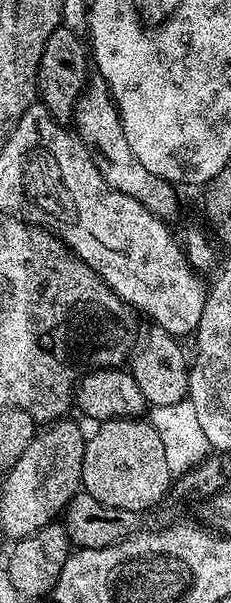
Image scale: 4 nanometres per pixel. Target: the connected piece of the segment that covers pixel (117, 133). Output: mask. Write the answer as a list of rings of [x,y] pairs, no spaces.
[[[99,72],[93,73],[89,77],[84,91],[80,93],[80,99],[76,102],[76,108],[72,111],[71,121],[76,122],[76,126],[74,125],[75,133],[80,141],[92,151],[94,164],[100,175],[106,180],[106,184],[110,184],[110,188],[114,188],[118,192],[126,192],[126,196],[134,196],[134,200],[138,200],[138,204],[147,208],[154,217],[172,220],[172,217],[180,210],[180,198],[176,195],[178,193],[177,187],[173,183],[154,176],[154,172],[146,172],[146,168],[142,168],[142,163],[138,161],[138,156],[134,156],[134,152],[128,149],[128,141],[120,123],[120,113],[116,102],[112,99],[112,94],[108,90],[107,84],[104,83],[104,77]]]

